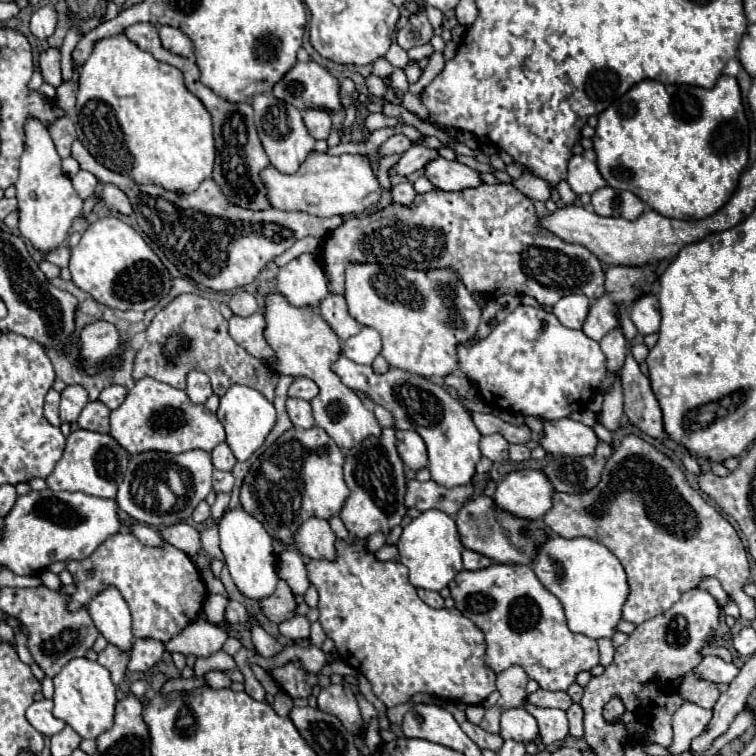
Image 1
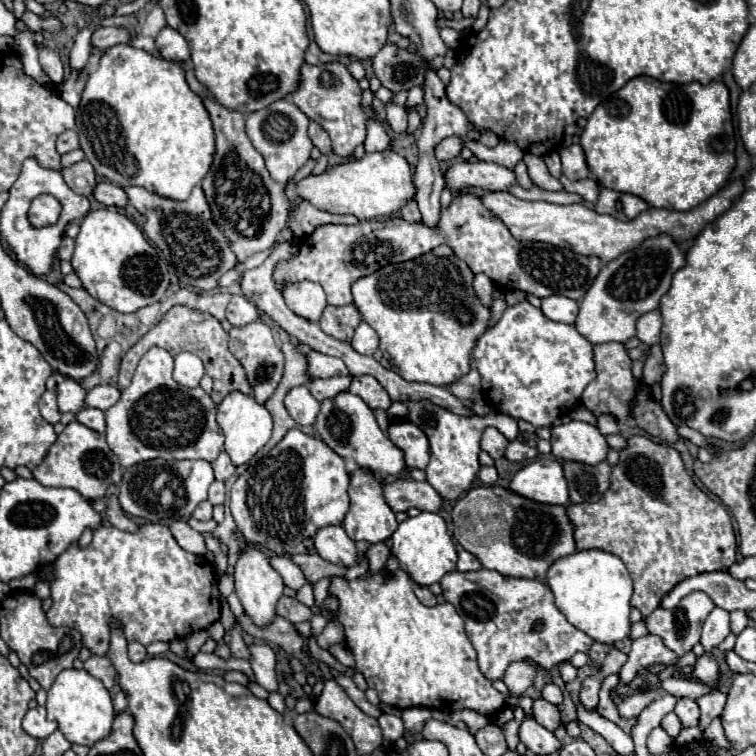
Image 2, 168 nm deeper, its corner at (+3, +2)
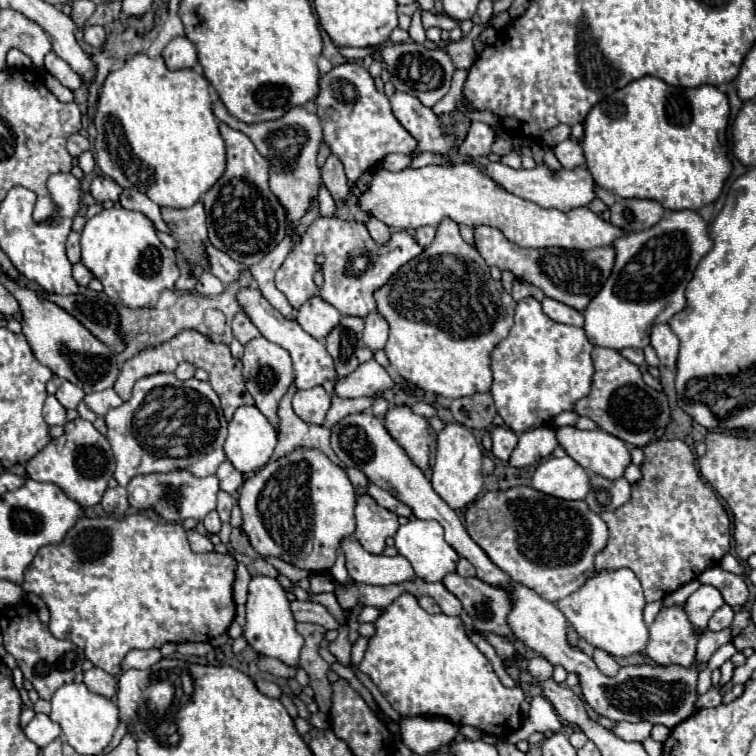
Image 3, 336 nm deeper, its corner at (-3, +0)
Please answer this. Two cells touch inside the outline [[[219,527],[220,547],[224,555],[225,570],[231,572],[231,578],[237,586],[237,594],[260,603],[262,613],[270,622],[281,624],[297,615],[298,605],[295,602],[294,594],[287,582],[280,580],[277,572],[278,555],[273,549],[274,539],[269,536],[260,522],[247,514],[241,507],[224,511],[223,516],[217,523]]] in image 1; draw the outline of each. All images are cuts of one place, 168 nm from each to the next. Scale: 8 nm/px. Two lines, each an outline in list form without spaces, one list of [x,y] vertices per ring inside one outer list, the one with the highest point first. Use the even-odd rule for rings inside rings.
[[[241,507],[224,511],[217,525],[225,570],[231,572],[231,578],[238,590],[235,592],[259,603],[265,598],[270,598],[279,583],[278,555],[273,549],[274,539],[264,530],[260,522],[247,514]]]
[[[279,579],[274,594],[262,600],[260,608],[270,622],[281,624],[297,615],[298,605],[287,582]]]

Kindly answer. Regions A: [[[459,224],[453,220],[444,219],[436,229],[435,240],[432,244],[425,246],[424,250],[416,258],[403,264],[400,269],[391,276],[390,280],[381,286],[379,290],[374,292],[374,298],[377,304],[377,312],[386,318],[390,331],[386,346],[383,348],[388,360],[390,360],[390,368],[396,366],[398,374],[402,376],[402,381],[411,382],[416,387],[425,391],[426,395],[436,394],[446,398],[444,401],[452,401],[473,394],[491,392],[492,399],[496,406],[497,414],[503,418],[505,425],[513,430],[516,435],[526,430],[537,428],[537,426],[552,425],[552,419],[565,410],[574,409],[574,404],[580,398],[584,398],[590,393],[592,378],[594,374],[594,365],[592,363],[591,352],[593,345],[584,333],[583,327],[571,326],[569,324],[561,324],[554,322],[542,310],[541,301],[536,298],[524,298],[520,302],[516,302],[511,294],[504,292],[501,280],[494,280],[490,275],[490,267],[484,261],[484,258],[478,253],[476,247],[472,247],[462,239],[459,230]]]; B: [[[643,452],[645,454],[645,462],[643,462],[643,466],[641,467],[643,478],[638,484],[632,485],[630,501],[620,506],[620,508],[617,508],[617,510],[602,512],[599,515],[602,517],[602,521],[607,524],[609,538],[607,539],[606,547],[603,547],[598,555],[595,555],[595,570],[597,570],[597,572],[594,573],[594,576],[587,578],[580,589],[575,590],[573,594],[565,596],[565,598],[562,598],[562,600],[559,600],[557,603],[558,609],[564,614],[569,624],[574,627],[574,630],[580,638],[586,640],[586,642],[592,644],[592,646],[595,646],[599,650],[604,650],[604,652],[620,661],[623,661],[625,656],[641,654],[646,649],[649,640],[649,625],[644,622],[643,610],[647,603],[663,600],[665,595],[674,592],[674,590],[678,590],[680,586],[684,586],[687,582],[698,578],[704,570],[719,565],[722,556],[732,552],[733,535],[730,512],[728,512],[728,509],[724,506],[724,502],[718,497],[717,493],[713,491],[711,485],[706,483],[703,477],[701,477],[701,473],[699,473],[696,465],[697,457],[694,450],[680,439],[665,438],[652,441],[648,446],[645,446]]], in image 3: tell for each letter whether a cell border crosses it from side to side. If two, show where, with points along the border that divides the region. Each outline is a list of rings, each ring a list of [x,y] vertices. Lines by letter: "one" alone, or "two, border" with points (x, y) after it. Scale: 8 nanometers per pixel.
A: two, border (517, 302), (509, 331), (490, 354), (492, 375), (490, 390)
B: two, border (597, 571), (627, 567), (639, 581), (644, 599), (647, 602)

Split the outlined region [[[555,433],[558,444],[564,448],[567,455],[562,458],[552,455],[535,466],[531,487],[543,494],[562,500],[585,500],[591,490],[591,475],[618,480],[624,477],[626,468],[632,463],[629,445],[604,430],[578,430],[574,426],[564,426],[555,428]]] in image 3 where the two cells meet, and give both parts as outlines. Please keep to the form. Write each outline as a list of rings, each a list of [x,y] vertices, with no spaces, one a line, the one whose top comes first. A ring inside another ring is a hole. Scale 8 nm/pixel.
[[[564,426],[555,428],[555,433],[558,444],[564,448],[567,456],[574,458],[574,461],[591,475],[603,476],[607,480],[618,480],[624,477],[626,468],[632,463],[629,445],[604,430],[578,430],[574,426]]]
[[[552,455],[535,466],[531,487],[540,490],[543,494],[555,496],[562,500],[580,501],[585,500],[591,490],[590,480],[591,474],[582,468],[578,462],[575,462],[574,458],[567,455],[562,458],[555,458]]]

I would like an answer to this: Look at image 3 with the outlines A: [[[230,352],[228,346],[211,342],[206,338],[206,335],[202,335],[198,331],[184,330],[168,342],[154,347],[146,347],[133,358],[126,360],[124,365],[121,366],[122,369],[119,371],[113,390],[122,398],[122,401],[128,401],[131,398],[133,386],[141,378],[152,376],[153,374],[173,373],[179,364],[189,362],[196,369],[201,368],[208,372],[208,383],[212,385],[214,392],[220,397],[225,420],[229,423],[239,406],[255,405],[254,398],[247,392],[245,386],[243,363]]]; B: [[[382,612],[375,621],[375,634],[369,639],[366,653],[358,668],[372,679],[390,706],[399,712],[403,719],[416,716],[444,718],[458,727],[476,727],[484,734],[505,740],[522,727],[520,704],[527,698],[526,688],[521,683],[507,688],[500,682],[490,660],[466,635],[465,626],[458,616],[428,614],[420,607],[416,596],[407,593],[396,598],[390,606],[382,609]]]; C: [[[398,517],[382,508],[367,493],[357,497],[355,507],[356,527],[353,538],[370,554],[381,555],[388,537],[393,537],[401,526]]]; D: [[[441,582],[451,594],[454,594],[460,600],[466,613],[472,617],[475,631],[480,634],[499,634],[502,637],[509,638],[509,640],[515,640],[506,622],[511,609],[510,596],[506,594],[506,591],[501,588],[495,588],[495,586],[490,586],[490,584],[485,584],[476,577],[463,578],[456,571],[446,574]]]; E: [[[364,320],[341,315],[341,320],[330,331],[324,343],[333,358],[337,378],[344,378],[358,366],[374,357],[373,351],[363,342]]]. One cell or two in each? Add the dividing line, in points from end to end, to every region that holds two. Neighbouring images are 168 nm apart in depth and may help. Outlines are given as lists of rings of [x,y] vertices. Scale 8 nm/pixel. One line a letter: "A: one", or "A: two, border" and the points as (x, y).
A: one
B: one
C: one
D: one
E: one

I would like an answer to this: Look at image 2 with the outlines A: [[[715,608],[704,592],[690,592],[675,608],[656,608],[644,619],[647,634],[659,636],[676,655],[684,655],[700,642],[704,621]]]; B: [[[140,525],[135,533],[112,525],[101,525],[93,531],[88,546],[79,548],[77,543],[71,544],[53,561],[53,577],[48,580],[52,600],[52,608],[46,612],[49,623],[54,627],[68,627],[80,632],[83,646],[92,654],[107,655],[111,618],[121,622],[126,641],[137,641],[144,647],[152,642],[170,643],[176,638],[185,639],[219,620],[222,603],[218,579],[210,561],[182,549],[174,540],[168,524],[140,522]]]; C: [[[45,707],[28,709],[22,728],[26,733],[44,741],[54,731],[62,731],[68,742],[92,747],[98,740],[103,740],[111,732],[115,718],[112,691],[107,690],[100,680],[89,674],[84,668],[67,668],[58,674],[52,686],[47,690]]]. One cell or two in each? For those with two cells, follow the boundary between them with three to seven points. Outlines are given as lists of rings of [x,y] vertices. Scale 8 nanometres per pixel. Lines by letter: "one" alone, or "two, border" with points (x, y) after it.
A: one
B: one
C: two, border (45, 707), (46, 716), (57, 724), (58, 729)

